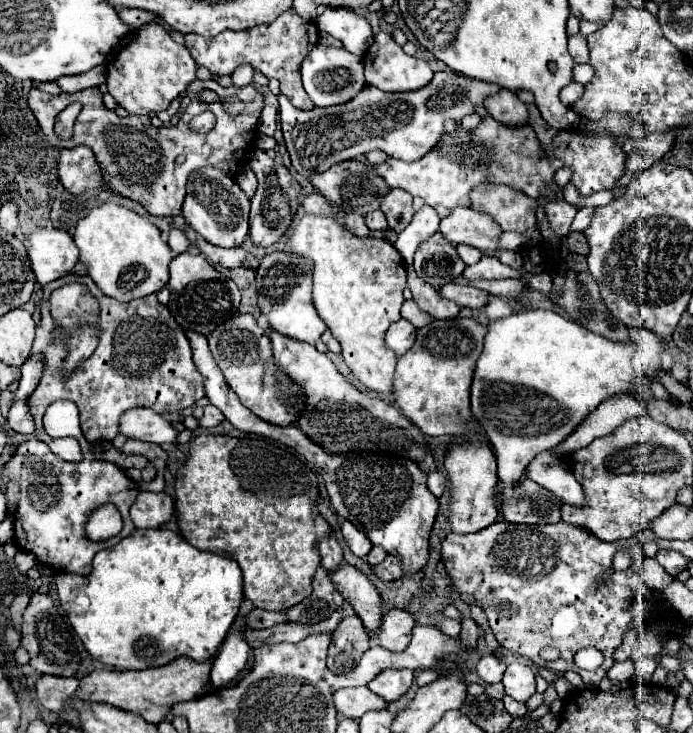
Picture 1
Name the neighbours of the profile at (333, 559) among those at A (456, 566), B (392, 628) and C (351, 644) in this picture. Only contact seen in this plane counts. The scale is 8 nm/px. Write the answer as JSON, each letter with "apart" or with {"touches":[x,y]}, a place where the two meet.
{"A":"apart","B":"apart","C":"apart"}

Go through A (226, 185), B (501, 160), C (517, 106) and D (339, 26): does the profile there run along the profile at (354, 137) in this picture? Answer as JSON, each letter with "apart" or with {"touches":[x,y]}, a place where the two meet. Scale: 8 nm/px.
{"A":"apart","B":{"touches":[418,158]},"C":{"touches":[488,96]},"D":"apart"}

